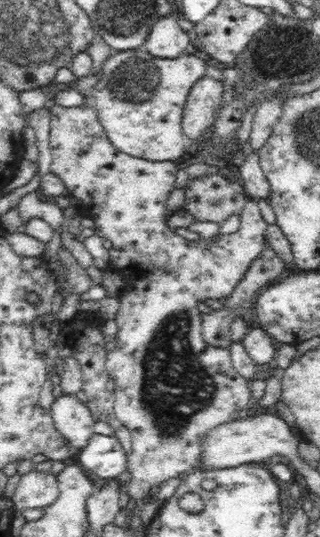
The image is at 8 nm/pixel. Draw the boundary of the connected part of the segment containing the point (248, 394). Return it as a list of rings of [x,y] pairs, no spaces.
[[[55,104],[50,108],[50,132],[49,132],[49,147],[51,152],[51,165],[49,172],[59,177],[65,187],[67,194],[80,200],[78,208],[80,213],[87,219],[91,219],[95,224],[95,234],[103,239],[110,240],[112,246],[108,249],[109,257],[112,262],[112,270],[122,275],[124,286],[119,296],[119,309],[115,314],[115,321],[118,326],[116,334],[112,337],[116,340],[116,346],[107,353],[106,370],[115,382],[115,406],[112,414],[118,419],[124,427],[131,431],[132,436],[132,452],[127,460],[127,470],[130,472],[131,481],[126,483],[126,492],[132,498],[142,502],[145,496],[150,496],[150,491],[153,488],[164,484],[164,482],[172,480],[172,478],[183,479],[196,470],[200,470],[199,460],[202,457],[202,438],[206,438],[206,434],[210,434],[210,430],[218,428],[226,422],[234,422],[239,420],[240,411],[248,408],[250,400],[253,399],[252,391],[249,389],[251,380],[244,378],[233,367],[231,363],[229,347],[213,347],[204,342],[202,337],[202,309],[204,300],[218,300],[228,298],[233,290],[237,288],[238,282],[245,277],[250,264],[258,258],[265,246],[265,230],[268,224],[263,220],[258,202],[255,200],[248,201],[243,206],[243,214],[240,217],[240,225],[236,232],[231,234],[219,234],[217,237],[202,238],[199,240],[188,240],[181,235],[176,234],[175,228],[168,225],[167,219],[170,216],[168,212],[168,196],[174,190],[174,181],[176,180],[176,172],[178,165],[174,161],[152,162],[144,158],[136,158],[129,154],[120,152],[108,139],[103,126],[98,118],[97,110],[94,106],[77,106],[64,107]]]

